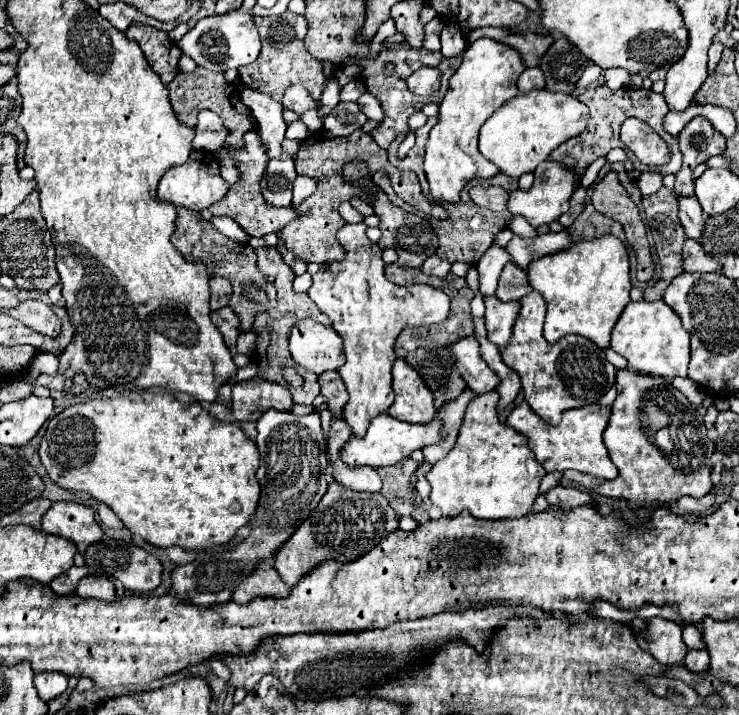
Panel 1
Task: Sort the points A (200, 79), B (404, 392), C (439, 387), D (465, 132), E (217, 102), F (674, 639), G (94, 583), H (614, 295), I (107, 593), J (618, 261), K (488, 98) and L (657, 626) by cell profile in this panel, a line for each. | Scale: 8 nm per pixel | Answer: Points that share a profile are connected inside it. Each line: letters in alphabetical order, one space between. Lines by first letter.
A E
B
C
D K
F L
G I
H J

